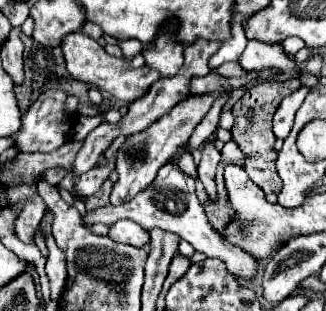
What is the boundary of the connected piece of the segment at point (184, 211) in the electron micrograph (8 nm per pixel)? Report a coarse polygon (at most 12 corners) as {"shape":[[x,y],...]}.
{"shape":[[167,163],[125,205],[87,211],[83,225],[133,219],[177,233],[253,281],[257,259],[207,221],[195,181]]}

